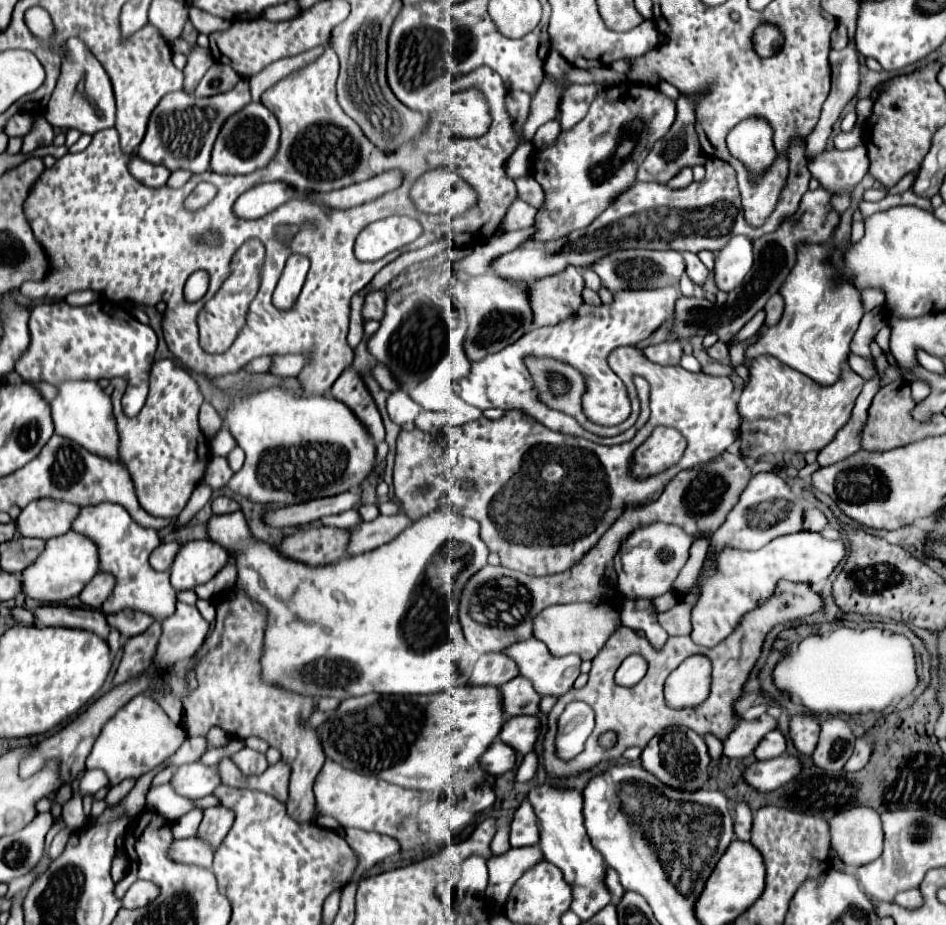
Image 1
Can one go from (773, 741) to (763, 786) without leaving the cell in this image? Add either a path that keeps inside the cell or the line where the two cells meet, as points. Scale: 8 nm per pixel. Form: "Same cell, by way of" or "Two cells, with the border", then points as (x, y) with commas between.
Two cells, with the border (757, 761), (771, 760), (772, 758), (783, 756), (786, 753)

